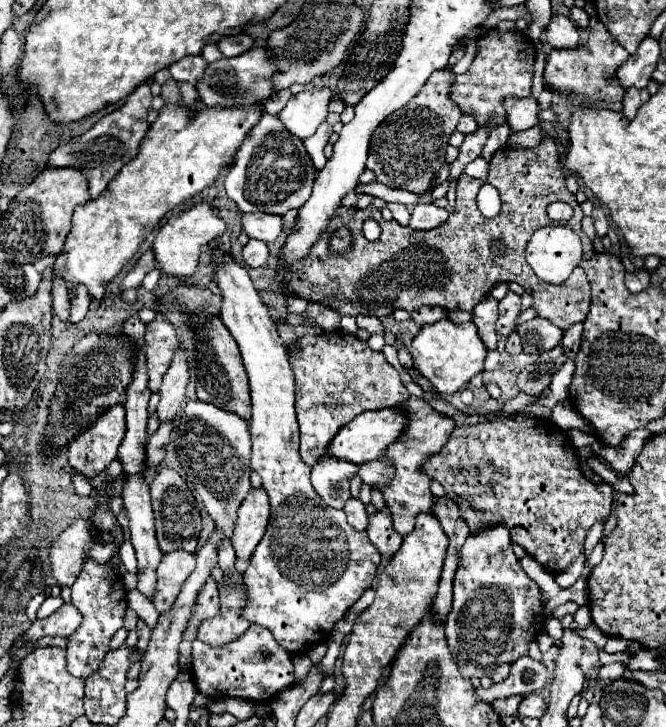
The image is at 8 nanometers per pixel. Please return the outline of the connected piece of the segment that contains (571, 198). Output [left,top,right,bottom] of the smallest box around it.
[285,136,595,330]

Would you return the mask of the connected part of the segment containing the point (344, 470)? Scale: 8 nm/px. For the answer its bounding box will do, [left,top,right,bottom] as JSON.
[311,456,359,510]

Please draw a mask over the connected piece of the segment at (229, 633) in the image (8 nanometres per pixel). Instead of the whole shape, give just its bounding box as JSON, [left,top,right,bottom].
[197,574,251,646]

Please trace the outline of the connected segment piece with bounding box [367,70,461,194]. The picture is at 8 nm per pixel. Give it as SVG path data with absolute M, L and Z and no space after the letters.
M437 70L431 74L421 92L411 98L403 108L393 112L371 136L367 168L375 172L377 182L389 188L409 190L413 194L425 194L431 180L445 162L445 148L453 134L461 110L449 98L449 88L455 80L453 72Z

